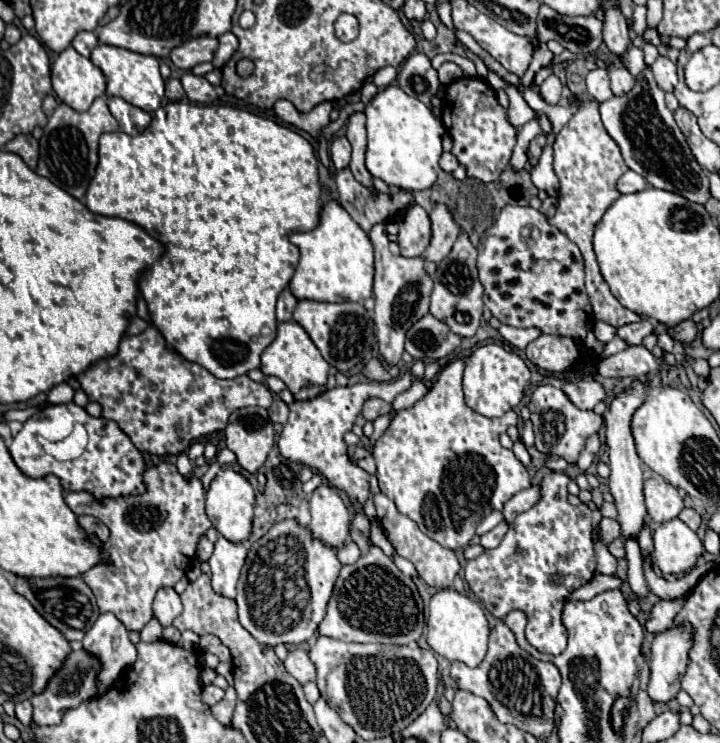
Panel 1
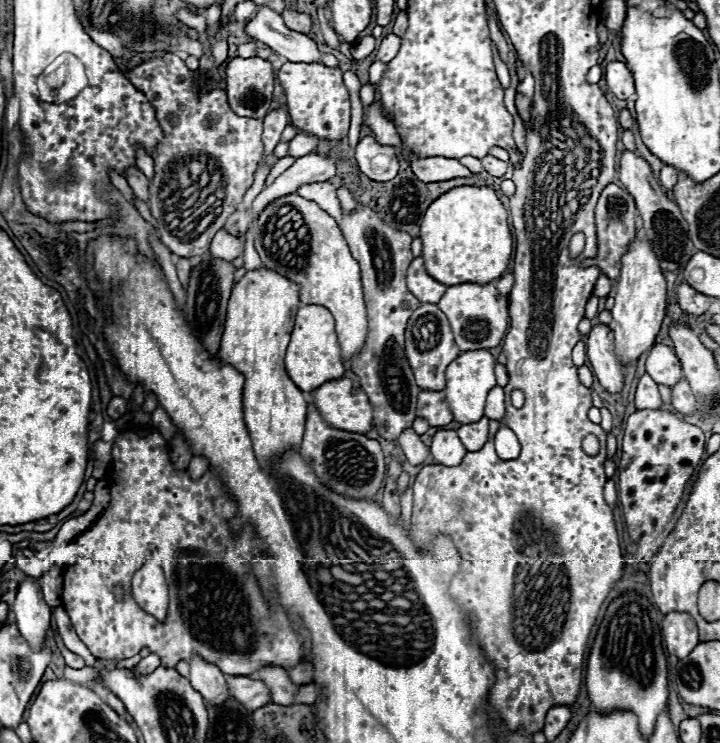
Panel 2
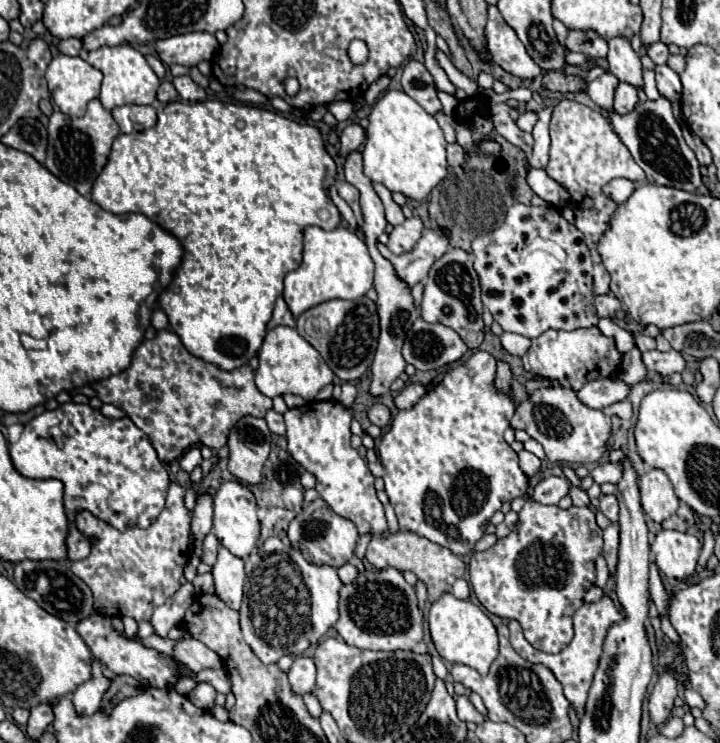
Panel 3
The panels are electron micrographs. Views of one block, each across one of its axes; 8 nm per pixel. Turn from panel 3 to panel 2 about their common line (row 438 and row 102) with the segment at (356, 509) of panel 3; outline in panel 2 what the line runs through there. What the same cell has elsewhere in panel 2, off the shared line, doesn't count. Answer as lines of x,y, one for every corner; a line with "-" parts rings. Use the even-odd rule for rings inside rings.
286,62
278,70
278,82
282,84
286,98
288,98
288,110
292,122
324,140
342,140
348,136
350,128
350,98
348,90
342,82
342,70
328,68
324,64
304,64
304,62

